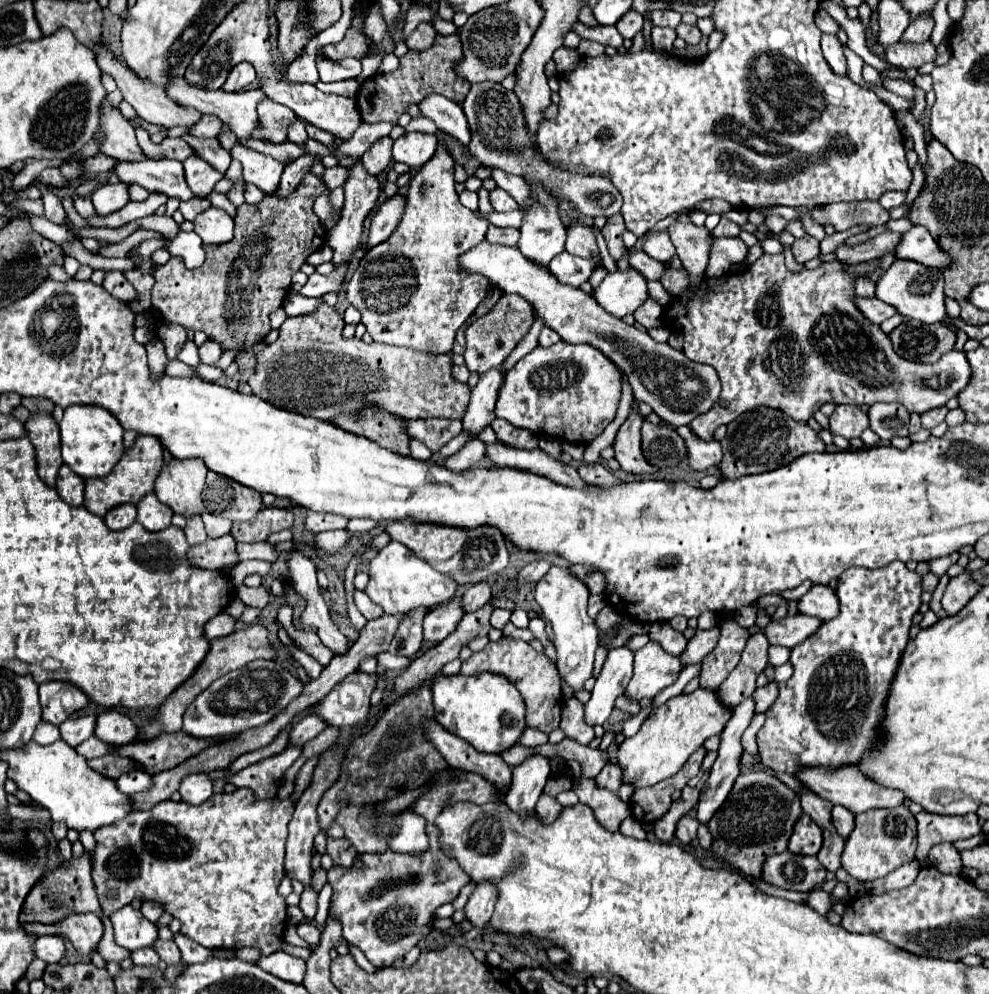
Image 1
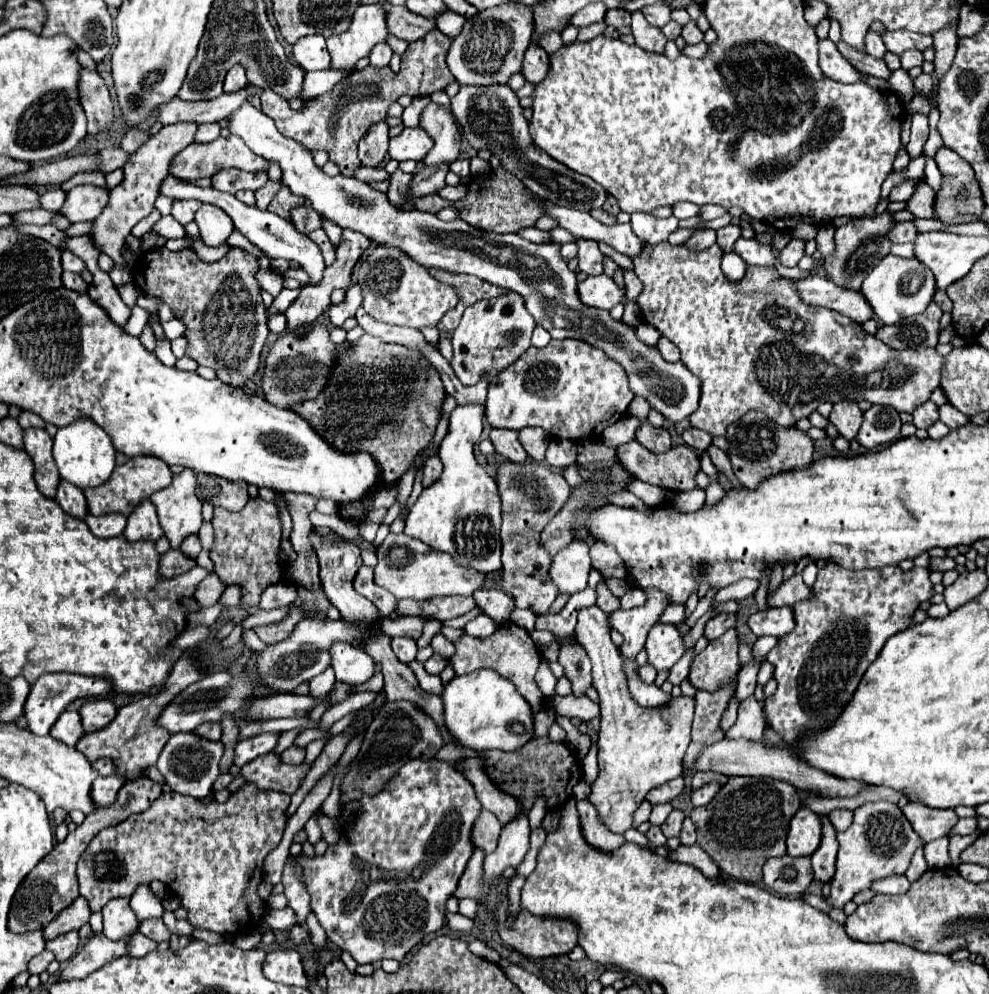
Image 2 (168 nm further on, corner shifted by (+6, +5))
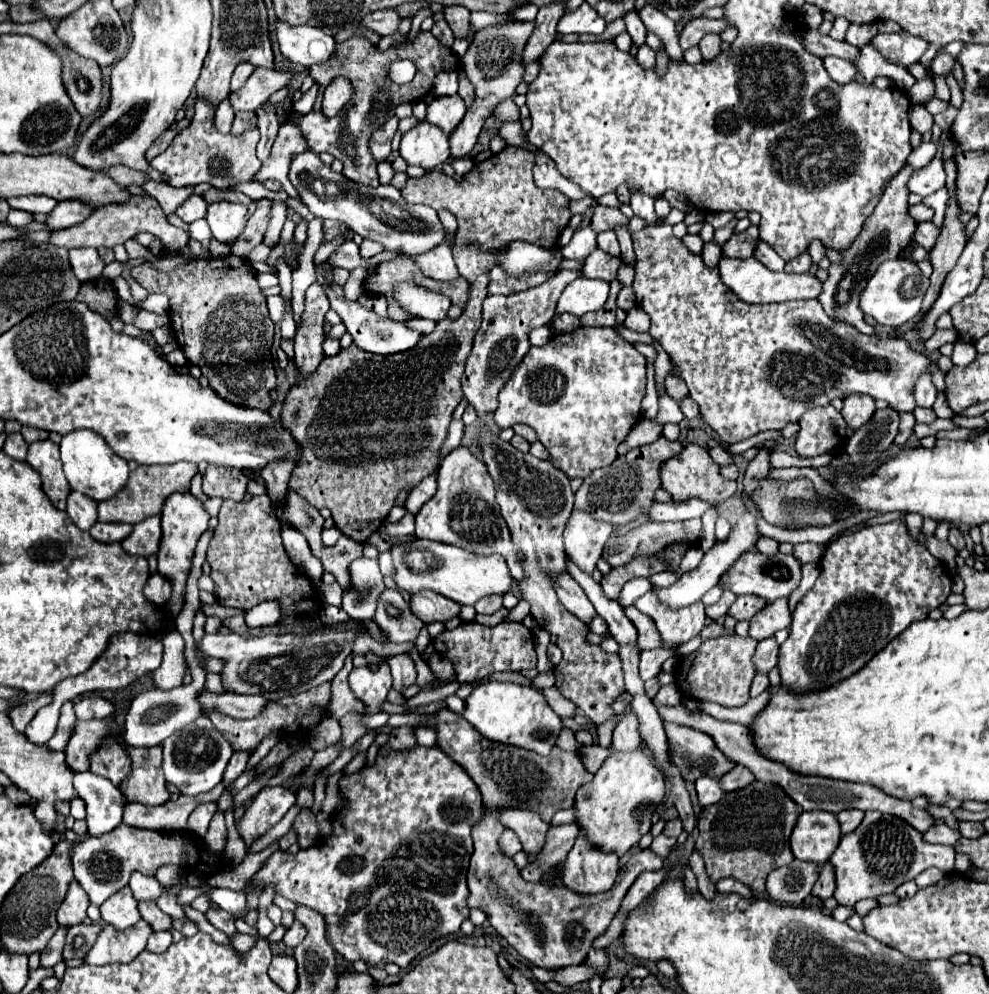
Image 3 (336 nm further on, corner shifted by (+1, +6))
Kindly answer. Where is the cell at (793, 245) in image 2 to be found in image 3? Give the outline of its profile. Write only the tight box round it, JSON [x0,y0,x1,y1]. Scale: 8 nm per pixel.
[784,251,812,273]

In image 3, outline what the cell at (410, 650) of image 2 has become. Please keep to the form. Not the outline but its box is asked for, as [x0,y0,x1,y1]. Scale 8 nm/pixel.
[388,653,416,691]

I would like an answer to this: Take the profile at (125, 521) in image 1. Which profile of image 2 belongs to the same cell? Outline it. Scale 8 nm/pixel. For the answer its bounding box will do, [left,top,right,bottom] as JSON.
[85,514,127,538]

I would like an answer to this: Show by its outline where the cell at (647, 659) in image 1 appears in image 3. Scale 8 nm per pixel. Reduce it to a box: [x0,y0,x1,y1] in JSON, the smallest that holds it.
[634,591,706,649]

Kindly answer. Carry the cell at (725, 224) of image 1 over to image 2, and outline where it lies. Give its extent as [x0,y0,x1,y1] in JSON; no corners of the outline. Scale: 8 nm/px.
[717,224,741,252]

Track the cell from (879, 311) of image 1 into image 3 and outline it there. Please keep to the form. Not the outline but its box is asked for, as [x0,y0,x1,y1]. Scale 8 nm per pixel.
[718,257,822,303]

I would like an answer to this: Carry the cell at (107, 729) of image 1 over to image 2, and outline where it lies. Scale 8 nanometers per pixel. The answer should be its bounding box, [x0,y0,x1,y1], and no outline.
[79,700,117,732]

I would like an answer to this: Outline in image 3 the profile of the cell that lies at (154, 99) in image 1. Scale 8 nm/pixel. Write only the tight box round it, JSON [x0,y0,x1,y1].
[230,69,292,111]

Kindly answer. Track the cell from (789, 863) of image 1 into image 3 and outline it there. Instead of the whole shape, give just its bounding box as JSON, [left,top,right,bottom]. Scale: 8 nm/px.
[766,859,818,905]

